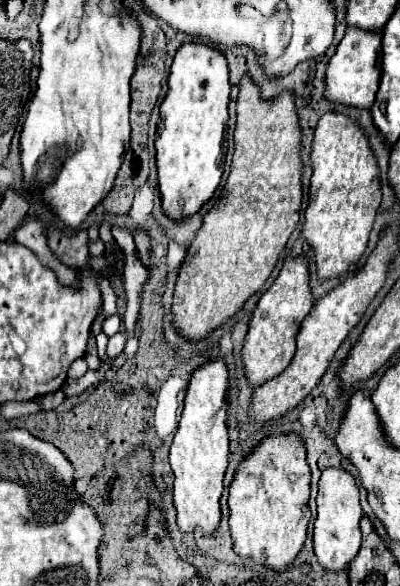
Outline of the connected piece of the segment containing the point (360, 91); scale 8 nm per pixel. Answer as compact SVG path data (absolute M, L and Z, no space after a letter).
M360 29L346 31L326 67L326 101L358 109L368 109L372 105L372 99L376 97L376 83L380 81L380 37L380 33L368 33Z

